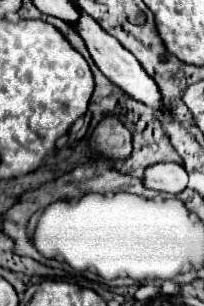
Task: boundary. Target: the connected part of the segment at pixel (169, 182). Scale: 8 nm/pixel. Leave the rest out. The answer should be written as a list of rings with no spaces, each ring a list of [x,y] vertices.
[[[160,162],[146,168],[142,180],[144,180],[144,186],[150,190],[180,194],[188,184],[188,174],[176,162]]]

